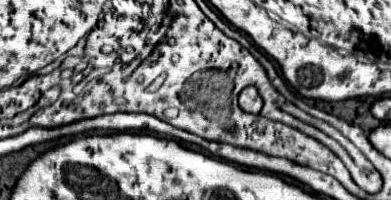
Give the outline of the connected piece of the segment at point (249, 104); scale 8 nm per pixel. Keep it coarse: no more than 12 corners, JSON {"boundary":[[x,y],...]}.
{"boundary":[[257,88],[239,94],[239,106],[245,112],[259,114],[263,98]]}

